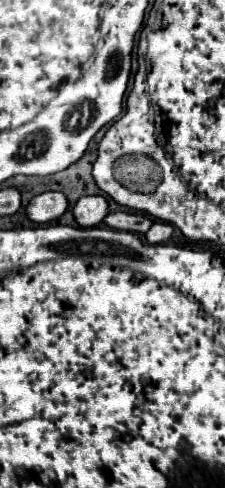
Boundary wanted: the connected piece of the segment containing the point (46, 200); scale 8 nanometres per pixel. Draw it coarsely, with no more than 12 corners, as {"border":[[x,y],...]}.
{"border":[[58,191],[36,195],[26,209],[34,223],[58,219],[68,209]]}

